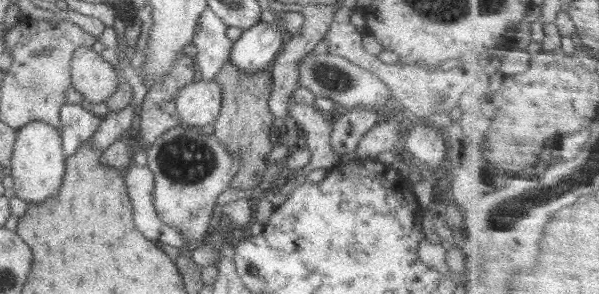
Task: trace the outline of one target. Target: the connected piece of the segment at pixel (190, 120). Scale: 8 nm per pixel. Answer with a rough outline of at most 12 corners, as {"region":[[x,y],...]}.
{"region":[[214,80],[181,86],[175,105],[182,125],[207,131],[219,116]]}

